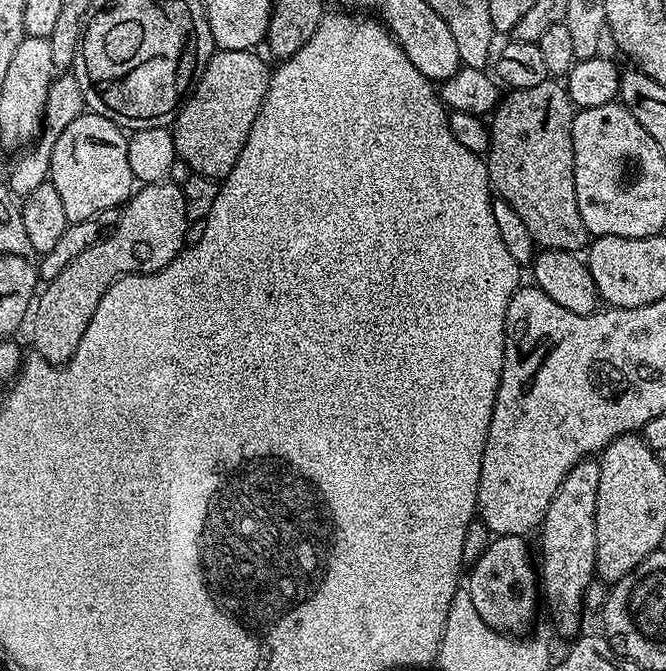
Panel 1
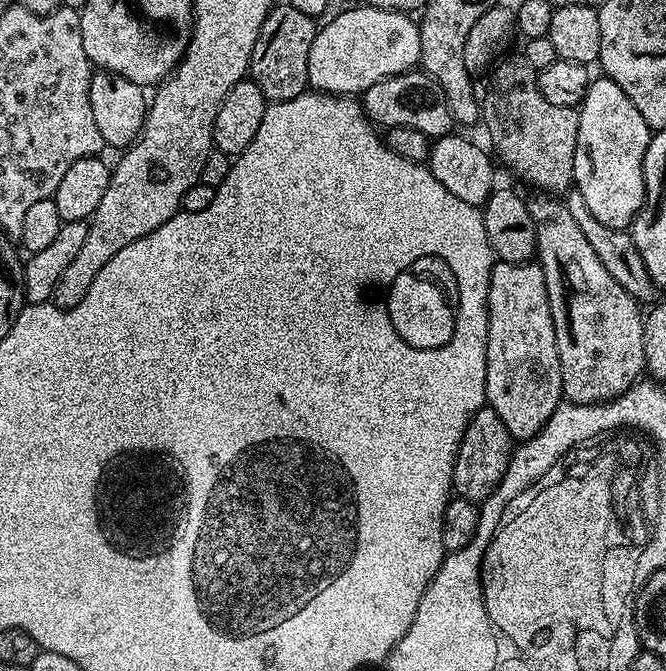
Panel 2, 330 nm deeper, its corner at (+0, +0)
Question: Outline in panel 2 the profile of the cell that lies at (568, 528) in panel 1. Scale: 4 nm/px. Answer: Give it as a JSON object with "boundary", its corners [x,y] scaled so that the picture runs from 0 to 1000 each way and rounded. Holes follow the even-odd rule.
{"boundary":[[[805,289],[793,298],[796,325],[802,325],[805,338],[805,382],[812,399],[817,401],[820,432],[826,450],[826,468],[832,474],[832,504],[838,516],[841,556],[844,557],[845,589],[862,602],[905,602],[934,589],[938,581],[962,565],[968,553],[967,517],[967,471],[962,455],[916,408],[910,396],[898,390],[898,379],[892,379],[886,361],[874,350],[874,341],[856,319],[851,303],[841,304],[835,295],[817,289]]]}

